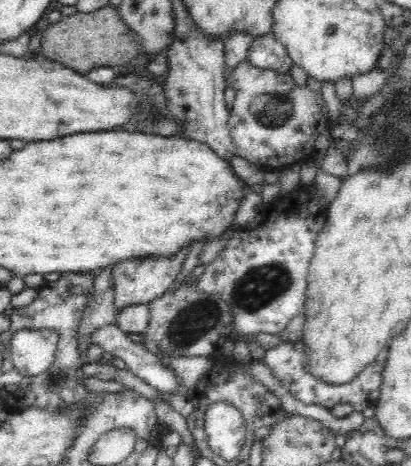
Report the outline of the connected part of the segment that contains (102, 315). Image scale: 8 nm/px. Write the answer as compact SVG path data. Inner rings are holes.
M112 266L95 272L94 293L76 331L79 355L85 360L87 360L88 349L94 344L94 335L99 330L115 324L114 321L118 314L118 308L114 304L115 293L113 293L113 273L111 272L113 272Z

